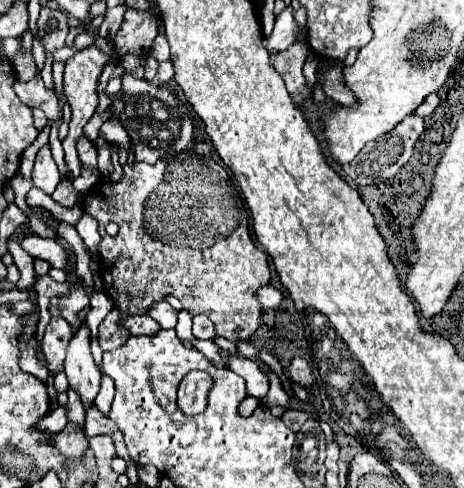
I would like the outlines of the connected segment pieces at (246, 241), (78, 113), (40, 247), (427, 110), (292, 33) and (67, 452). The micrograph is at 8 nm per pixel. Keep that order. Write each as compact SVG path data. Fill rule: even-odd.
M100 180L88 190L84 198L84 210L90 212L100 226L100 276L104 280L104 290L116 306L100 324L102 350L118 348L128 338L128 332L118 326L122 314L144 314L144 308L158 300L164 300L166 294L174 294L190 314L208 316L216 324L218 336L224 336L232 342L252 336L258 330L262 318L262 304L258 302L256 290L270 282L270 266L266 252L256 248L248 234L248 220L240 220L240 224L236 224L228 236L220 236L220 240L216 240L216 244L208 244L208 248L172 248L172 244L164 244L164 240L156 240L156 236L148 232L148 204L152 204L152 200L144 200L144 196L140 196L140 188L136 188L132 180ZM108 222L118 224L116 236L106 236L104 226Z
M84 48L80 52L76 52L72 58L66 60L66 68L64 68L64 94L66 94L66 100L70 104L70 110L72 110L72 120L70 120L70 132L68 136L62 140L62 146L64 146L64 160L66 160L66 166L68 166L68 172L66 172L66 180L74 180L80 176L82 172L82 164L78 160L78 152L76 152L76 142L80 140L82 136L82 128L84 124L92 118L96 106L98 106L98 94L96 94L96 80L104 68L104 64L112 60L112 56L104 56L100 54L98 48Z
M28 234L26 238L20 240L20 246L32 256L32 258L42 258L48 260L54 268L68 268L70 262L70 252L64 250L64 246L58 240L50 238L40 238L36 234Z
M430 94L430 96L426 98L426 102L416 110L416 114L422 116L422 118L426 118L426 116L430 116L438 106L440 106L440 96L438 96L438 94Z
M286 6L276 18L276 26L272 36L266 40L266 48L270 54L286 50L290 44L296 42L296 36L298 36L298 24L294 20L294 8Z
M68 422L66 427L52 438L52 443L64 456L72 460L80 460L84 450L89 447L88 439L83 428Z

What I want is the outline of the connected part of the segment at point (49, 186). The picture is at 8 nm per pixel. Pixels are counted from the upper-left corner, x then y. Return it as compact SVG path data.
M46 144L44 148L40 148L40 152L36 154L34 160L34 178L32 184L38 186L40 190L44 190L46 194L52 194L60 182L60 170L50 154L50 144Z

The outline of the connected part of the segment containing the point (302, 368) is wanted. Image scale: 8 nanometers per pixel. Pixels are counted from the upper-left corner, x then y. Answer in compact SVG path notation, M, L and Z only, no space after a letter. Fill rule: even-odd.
M300 356L292 358L292 362L290 362L290 366L288 366L288 372L290 372L290 378L292 378L294 382L302 384L304 388L310 388L310 386L314 384L312 368L310 368L310 364L308 364L304 358L300 358Z

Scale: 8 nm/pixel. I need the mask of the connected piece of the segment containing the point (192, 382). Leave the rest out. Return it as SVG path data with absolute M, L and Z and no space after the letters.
M198 370L188 372L178 388L178 408L190 416L204 412L210 388L212 388L212 376L208 372Z

